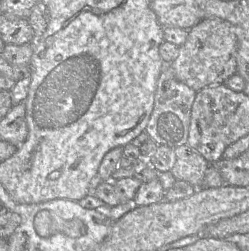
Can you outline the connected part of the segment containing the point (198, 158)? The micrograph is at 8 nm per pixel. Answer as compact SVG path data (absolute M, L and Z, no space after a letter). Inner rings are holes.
M188 144L176 147L174 152L175 162L171 169L174 178L200 187L209 163Z

